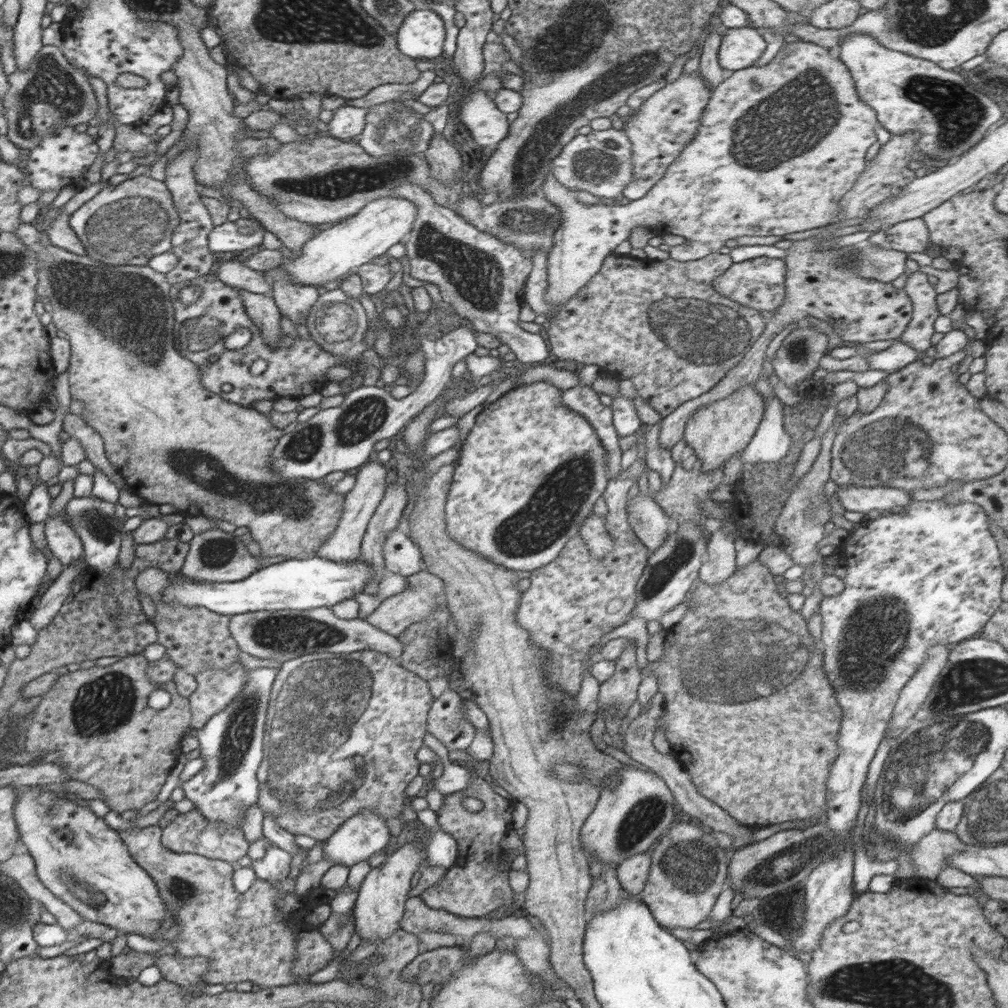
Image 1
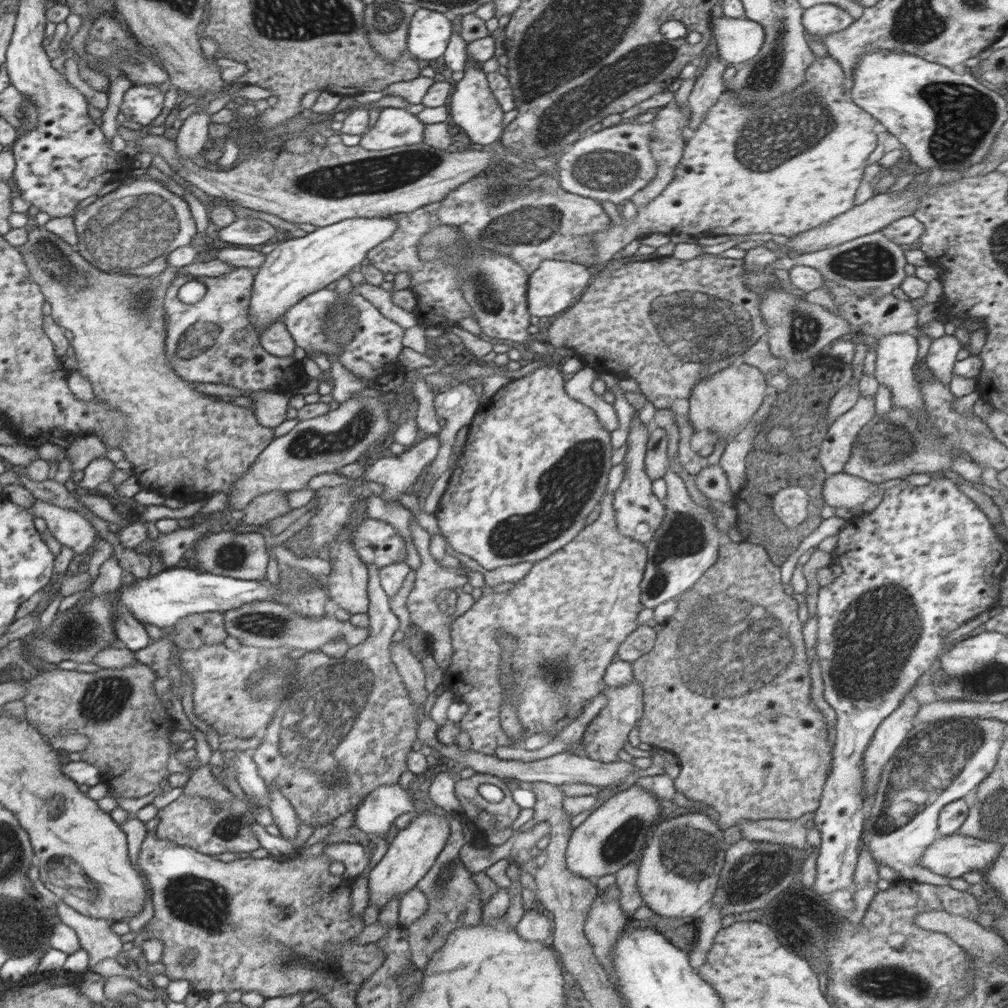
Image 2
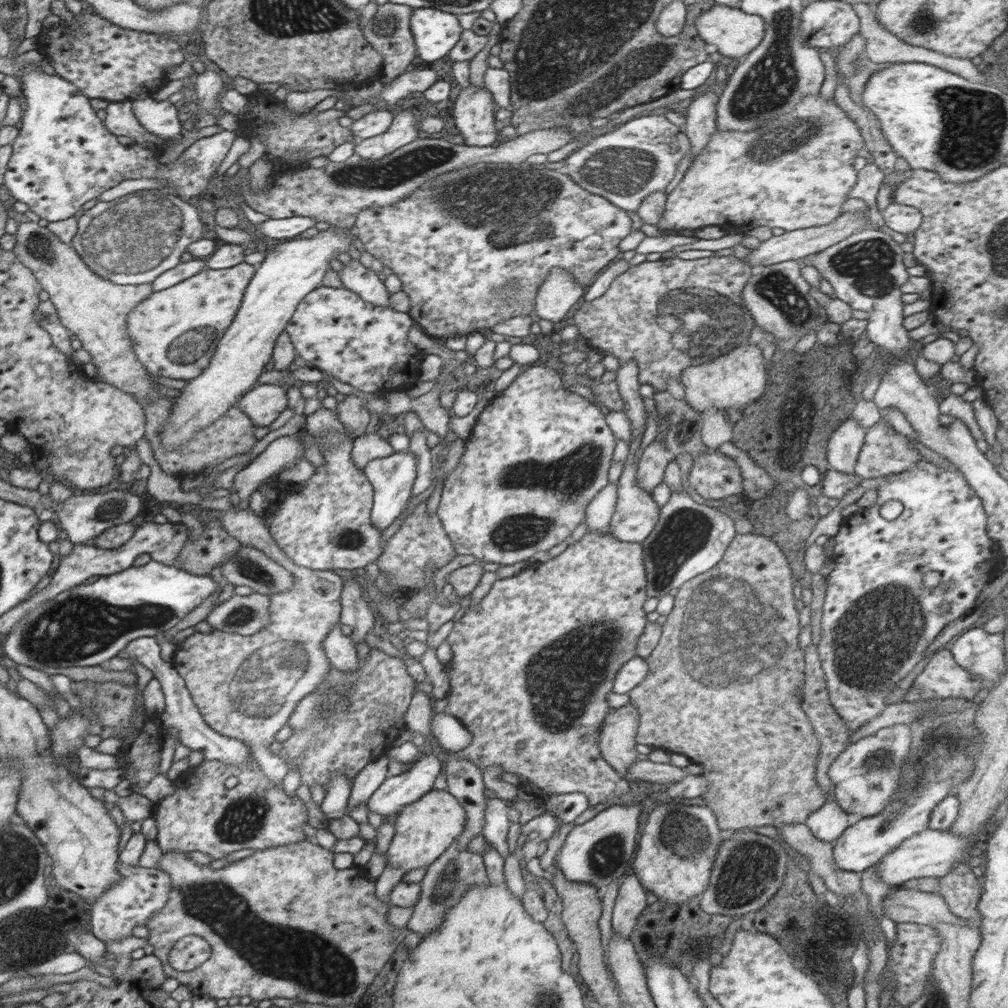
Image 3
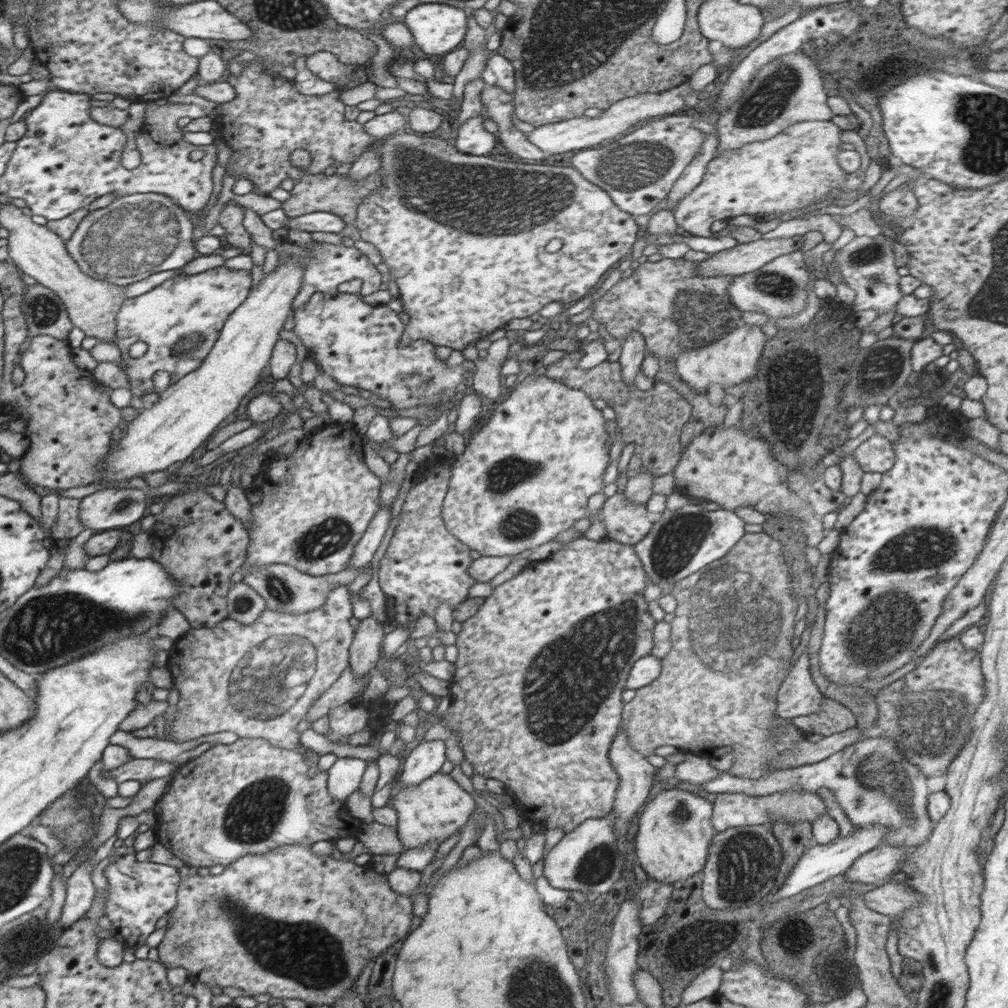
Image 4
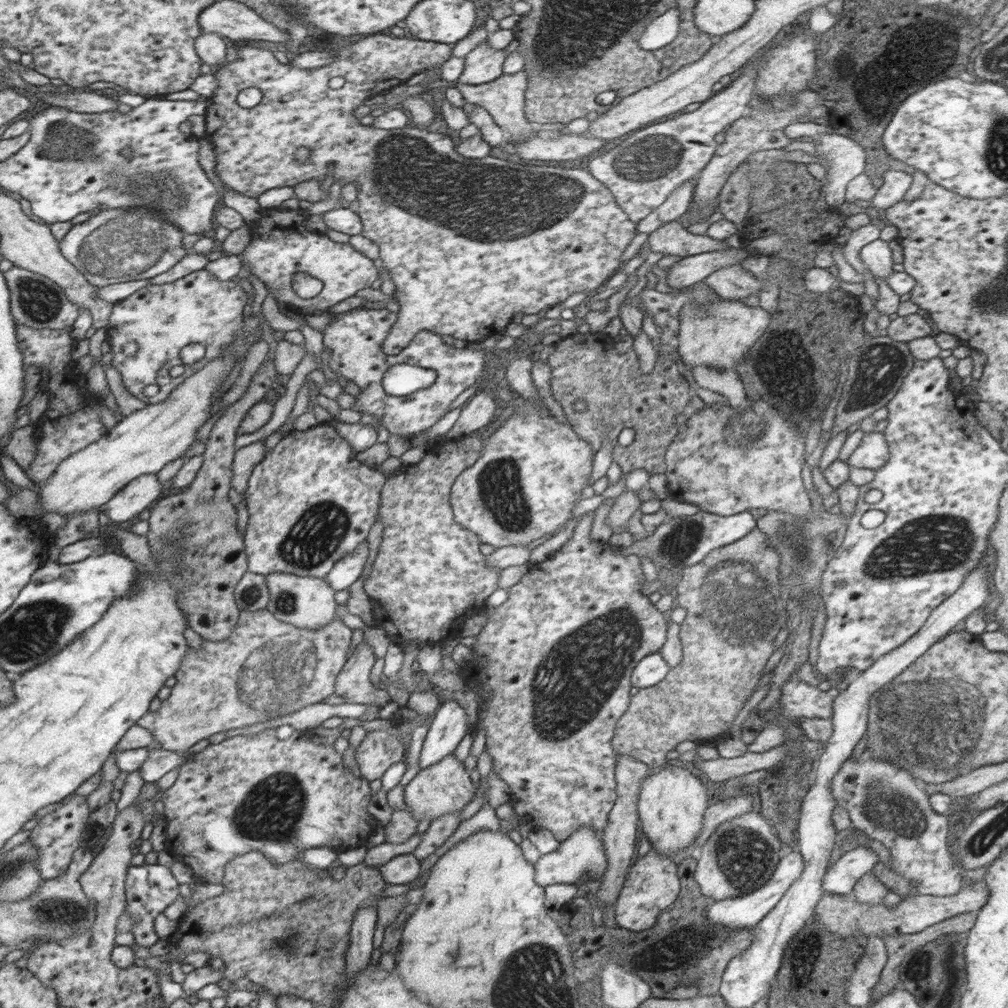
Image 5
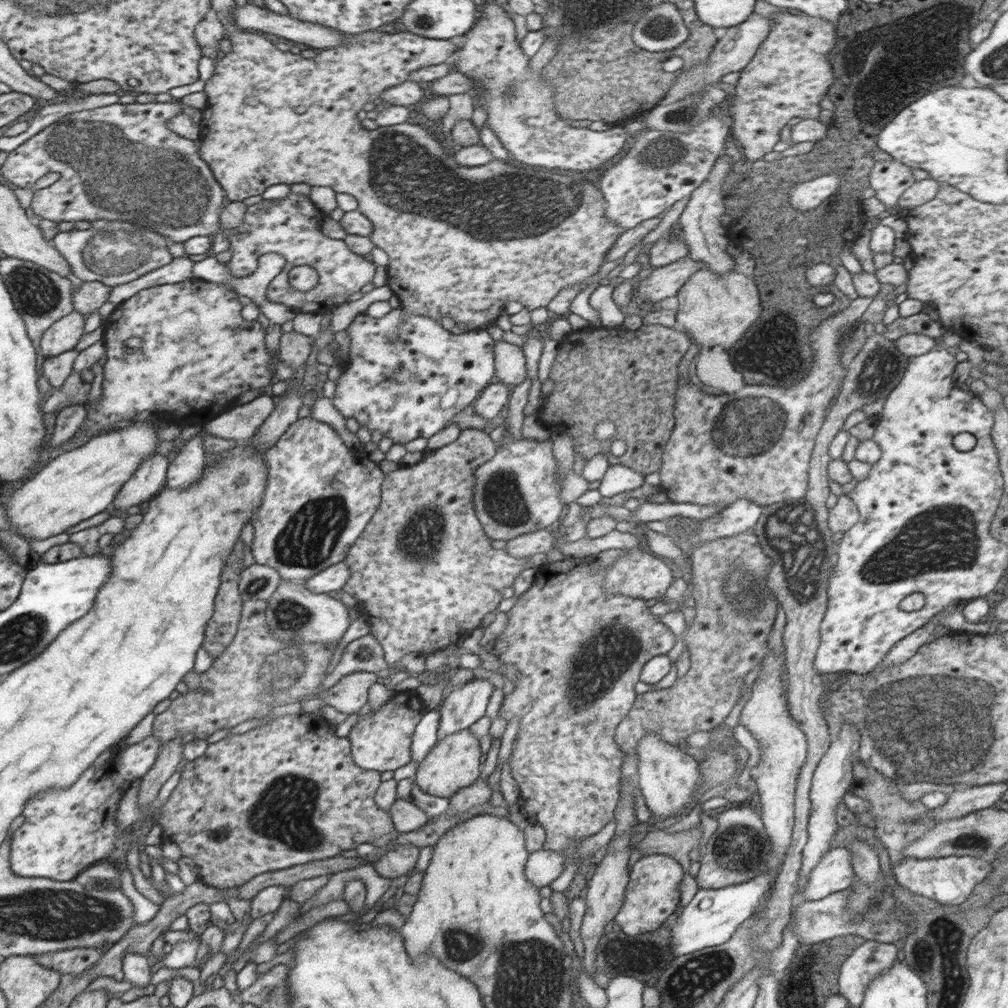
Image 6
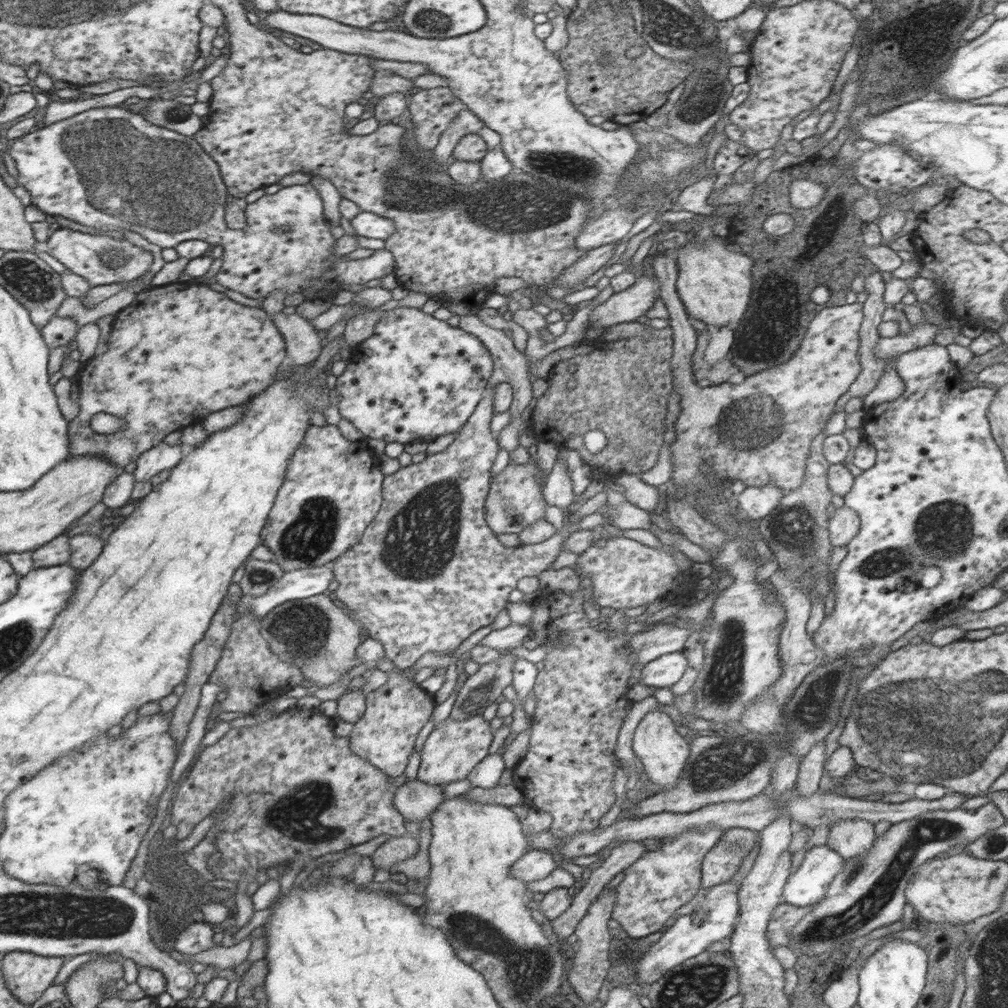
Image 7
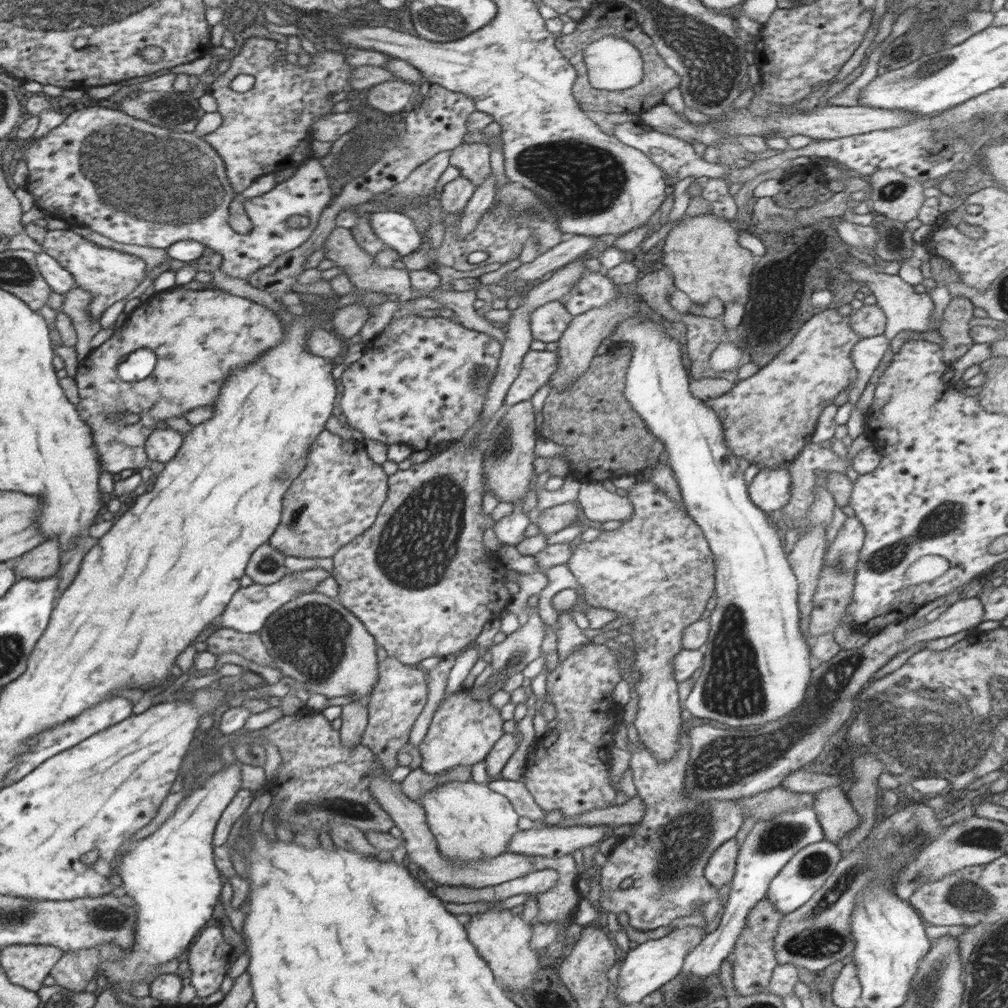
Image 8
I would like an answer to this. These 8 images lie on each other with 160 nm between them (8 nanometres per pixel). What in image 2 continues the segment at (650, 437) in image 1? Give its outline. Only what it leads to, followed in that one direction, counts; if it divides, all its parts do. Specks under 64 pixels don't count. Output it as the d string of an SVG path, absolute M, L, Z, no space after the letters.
M668 468L663 479L667 484L666 516L651 541L645 544L648 562L641 580L643 608L655 609L658 604L691 590L719 558L719 549L725 539L717 529L714 514L691 498L684 480L676 472Z

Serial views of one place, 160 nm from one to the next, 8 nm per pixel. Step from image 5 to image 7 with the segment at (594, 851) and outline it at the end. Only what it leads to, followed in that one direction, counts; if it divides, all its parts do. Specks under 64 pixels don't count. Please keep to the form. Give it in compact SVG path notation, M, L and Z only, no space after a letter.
M532 849L521 856L512 867L510 876L525 883L544 880L559 866L559 859L547 850Z

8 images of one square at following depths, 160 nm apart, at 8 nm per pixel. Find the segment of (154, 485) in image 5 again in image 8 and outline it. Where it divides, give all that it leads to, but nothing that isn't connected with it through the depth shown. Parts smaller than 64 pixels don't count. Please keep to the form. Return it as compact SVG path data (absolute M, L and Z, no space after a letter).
M156 429L145 442L145 451L149 462L170 462L176 456L183 443L184 434L168 429Z

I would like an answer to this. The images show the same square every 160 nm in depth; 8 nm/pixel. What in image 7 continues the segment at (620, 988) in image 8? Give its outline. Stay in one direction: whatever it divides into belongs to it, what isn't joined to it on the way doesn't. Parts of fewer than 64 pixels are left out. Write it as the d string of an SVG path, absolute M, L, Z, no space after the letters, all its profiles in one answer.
M725 883L711 887L703 901L694 907L693 911L686 915L681 915L672 926L666 928L665 933L659 934L658 940L649 948L649 951L639 960L635 971L638 983L651 985L659 981L664 973L674 967L680 966L684 960L692 957L701 958L701 952L718 942L731 936L733 928L739 918L739 884Z

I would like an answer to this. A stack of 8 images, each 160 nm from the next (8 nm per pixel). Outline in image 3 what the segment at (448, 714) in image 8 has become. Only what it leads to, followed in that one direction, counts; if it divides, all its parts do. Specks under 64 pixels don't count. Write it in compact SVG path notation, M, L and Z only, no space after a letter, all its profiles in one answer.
M432 791L418 799L412 805L402 807L398 816L394 816L395 833L385 854L387 865L402 871L411 871L430 867L435 860L456 840L465 829L467 817L464 807L447 791Z

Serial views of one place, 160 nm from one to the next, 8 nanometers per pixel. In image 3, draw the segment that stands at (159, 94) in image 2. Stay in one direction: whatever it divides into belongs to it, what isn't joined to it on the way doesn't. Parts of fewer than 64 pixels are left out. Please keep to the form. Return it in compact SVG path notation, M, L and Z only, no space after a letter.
M138 95L131 101L131 108L138 122L152 134L166 140L178 138L180 120L176 118L176 106L168 100L157 101L150 95Z

